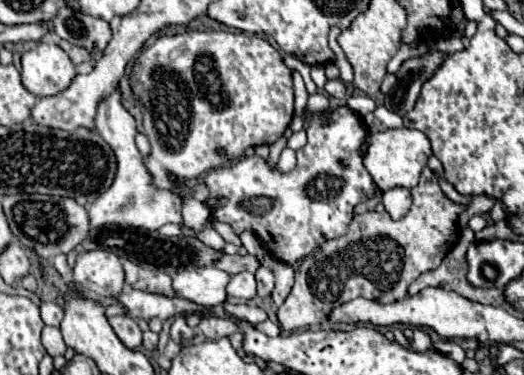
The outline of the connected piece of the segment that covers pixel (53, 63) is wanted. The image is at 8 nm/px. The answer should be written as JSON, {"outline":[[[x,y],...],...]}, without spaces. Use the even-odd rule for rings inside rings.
{"outline":[[[38,43],[22,55],[22,85],[38,97],[62,93],[74,77],[76,65],[56,43]]]}

